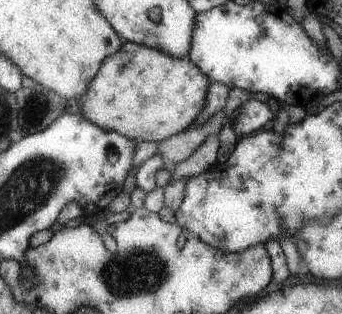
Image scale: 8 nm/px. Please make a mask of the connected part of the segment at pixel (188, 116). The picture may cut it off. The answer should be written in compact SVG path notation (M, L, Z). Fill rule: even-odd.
M126 42L103 62L100 71L89 84L88 92L78 101L75 109L101 129L115 131L135 142L159 142L187 130L193 121L197 121L207 103L210 84L209 79L187 56L170 57L160 50Z

